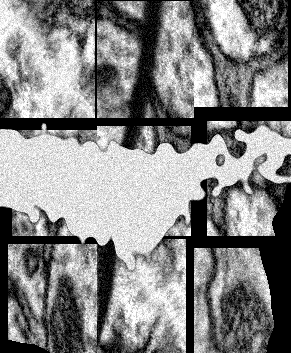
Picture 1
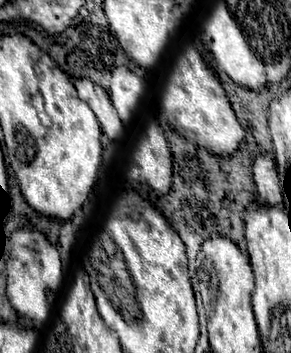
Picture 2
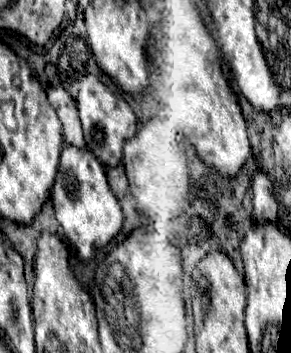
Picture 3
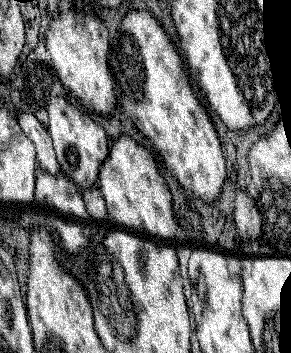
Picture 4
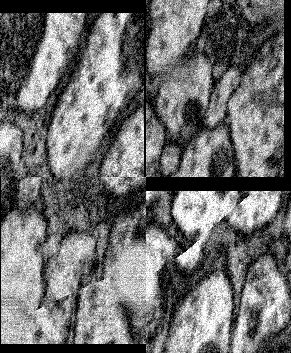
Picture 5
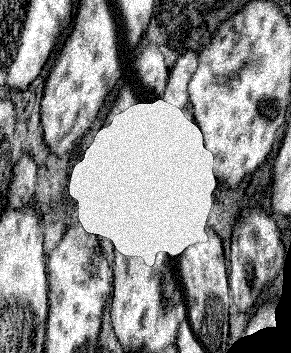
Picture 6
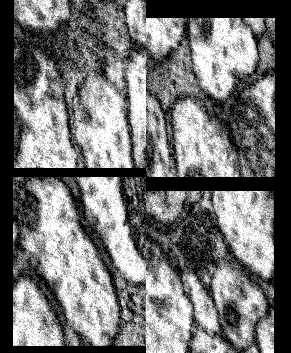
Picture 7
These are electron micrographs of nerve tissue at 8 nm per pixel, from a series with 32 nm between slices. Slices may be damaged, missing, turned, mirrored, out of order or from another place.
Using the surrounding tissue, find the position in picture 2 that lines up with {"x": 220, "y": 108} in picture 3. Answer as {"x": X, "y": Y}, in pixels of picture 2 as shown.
{"x": 196, "y": 85}

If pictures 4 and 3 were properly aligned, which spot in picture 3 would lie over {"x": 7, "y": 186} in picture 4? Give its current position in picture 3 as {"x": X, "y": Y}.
{"x": 31, "y": 156}

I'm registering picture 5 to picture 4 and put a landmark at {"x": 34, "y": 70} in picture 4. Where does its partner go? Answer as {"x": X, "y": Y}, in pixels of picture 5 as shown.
{"x": 223, "y": 20}

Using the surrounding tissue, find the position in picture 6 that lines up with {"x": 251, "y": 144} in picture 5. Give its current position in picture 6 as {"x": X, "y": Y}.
{"x": 218, "y": 122}

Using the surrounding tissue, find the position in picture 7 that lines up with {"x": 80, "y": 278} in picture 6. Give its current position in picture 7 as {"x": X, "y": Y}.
{"x": 99, "y": 122}

